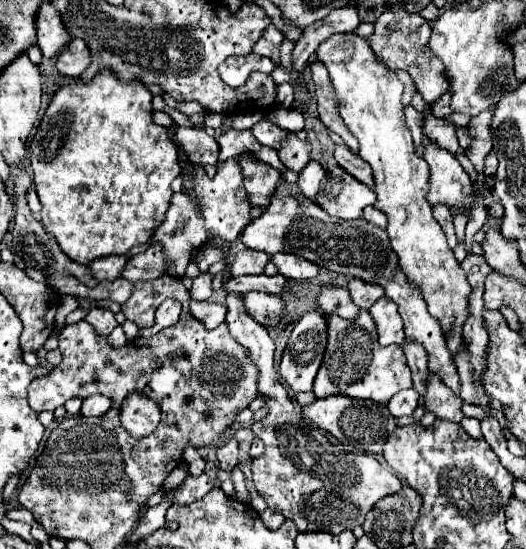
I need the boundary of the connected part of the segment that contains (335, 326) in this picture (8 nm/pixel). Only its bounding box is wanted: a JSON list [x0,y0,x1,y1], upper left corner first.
[314,312,412,402]

